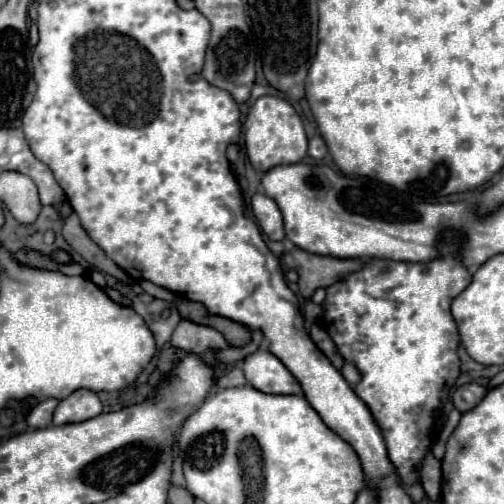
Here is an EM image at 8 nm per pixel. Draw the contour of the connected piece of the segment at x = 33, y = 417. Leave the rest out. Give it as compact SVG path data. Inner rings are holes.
M52 397L40 401L40 403L28 413L28 417L26 417L28 425L34 427L34 429L48 427L48 425L52 423L52 413L54 413L56 405L58 405L58 399L52 399Z

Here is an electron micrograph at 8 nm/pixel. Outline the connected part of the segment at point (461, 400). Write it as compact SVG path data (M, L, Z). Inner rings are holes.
M478 383L462 385L454 393L454 407L458 407L462 413L470 411L474 405L478 405L478 401L482 401L484 395L486 395L486 389Z

